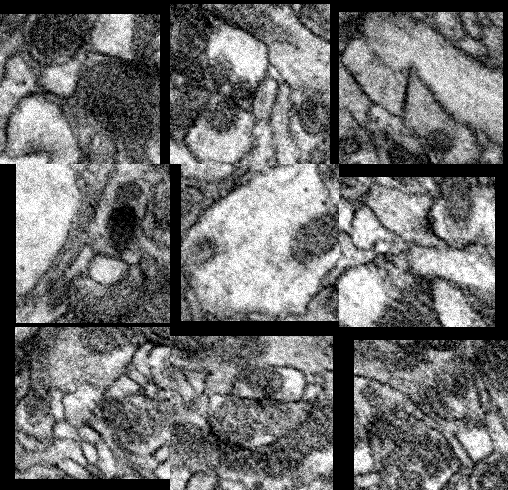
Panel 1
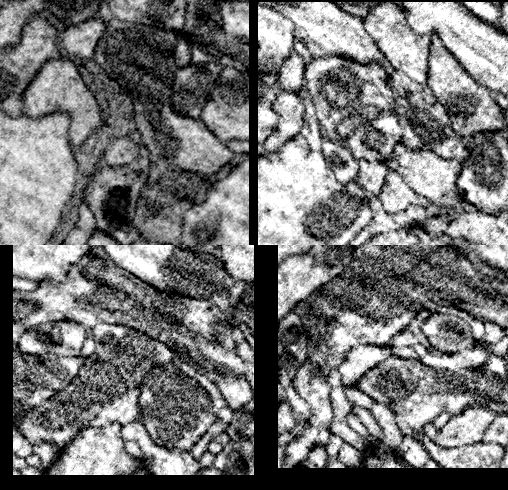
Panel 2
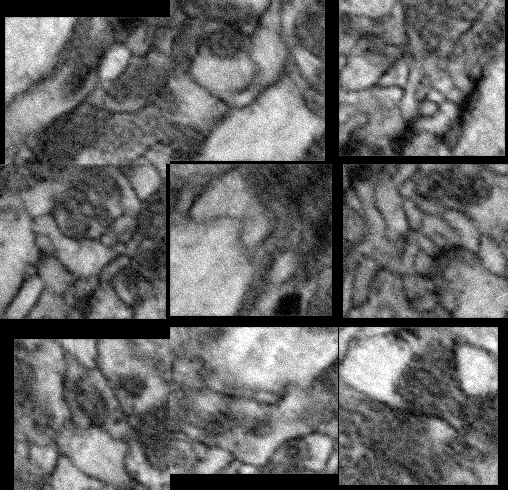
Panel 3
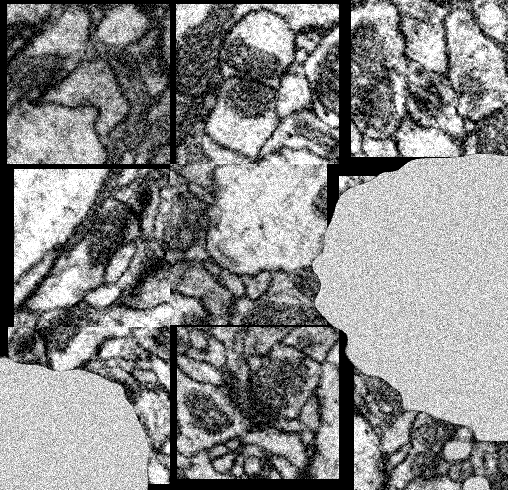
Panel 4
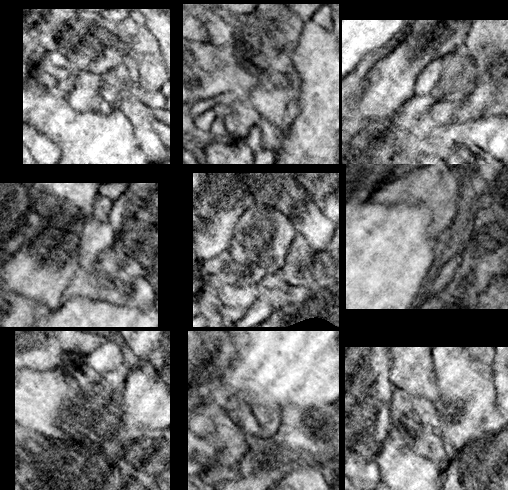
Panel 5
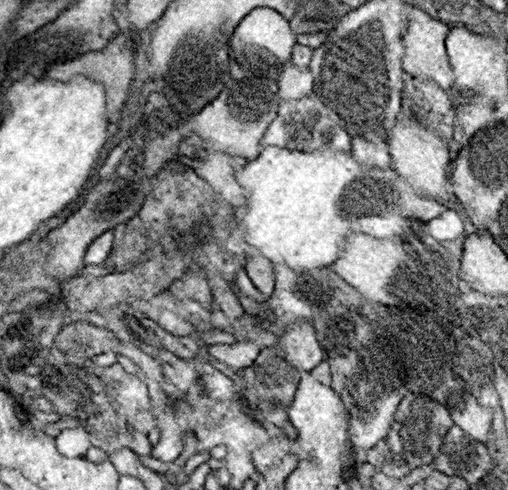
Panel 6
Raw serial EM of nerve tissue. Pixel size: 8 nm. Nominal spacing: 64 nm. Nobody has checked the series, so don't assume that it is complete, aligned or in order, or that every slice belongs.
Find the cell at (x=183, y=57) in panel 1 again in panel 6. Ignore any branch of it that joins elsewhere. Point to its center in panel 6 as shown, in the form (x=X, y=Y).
(x=263, y=44)

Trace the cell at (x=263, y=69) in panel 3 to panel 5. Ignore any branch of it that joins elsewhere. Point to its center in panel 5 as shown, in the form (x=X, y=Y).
(x=97, y=236)

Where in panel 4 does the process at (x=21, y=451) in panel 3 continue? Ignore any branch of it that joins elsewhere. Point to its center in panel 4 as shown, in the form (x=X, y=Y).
(x=302, y=130)

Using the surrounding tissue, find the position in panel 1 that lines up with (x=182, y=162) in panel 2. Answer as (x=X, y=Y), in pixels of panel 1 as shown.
(x=186, y=178)

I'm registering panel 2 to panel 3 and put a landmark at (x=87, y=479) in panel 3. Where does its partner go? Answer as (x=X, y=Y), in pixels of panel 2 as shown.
(x=415, y=195)

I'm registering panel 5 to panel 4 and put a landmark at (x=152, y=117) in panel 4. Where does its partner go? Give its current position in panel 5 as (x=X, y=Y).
(x=479, y=224)

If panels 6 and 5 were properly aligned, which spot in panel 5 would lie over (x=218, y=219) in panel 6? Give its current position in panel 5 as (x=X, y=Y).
(x=222, y=357)

